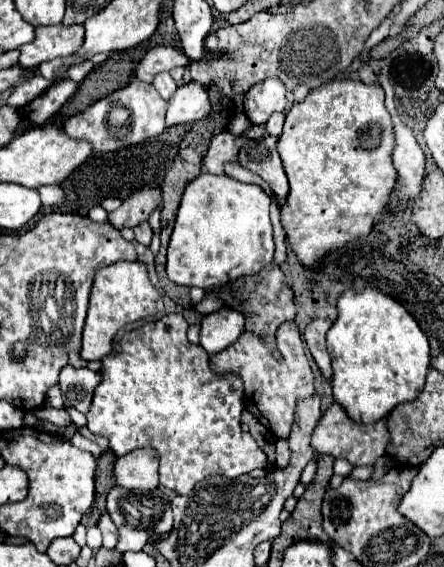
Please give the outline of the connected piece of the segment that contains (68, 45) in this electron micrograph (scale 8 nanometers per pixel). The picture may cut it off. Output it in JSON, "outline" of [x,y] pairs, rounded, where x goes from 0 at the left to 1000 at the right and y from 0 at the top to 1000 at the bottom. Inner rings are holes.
{"outline":[[[133,41],[133,44],[83,48],[79,72],[43,86],[47,90],[43,115],[56,122],[79,122],[97,108],[155,101],[187,79],[187,65],[191,65],[187,44],[146,48],[142,41]]]}

